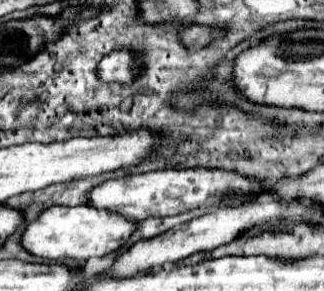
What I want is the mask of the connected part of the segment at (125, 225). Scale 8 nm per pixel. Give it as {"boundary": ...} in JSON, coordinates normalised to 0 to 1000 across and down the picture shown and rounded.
{"boundary":[[[284,704],[241,711],[160,711],[123,739],[117,759],[93,766],[68,808],[68,842],[86,869],[123,890],[228,890],[265,897],[278,883],[321,883],[383,849],[426,766],[377,746],[333,718],[296,718]]]}

